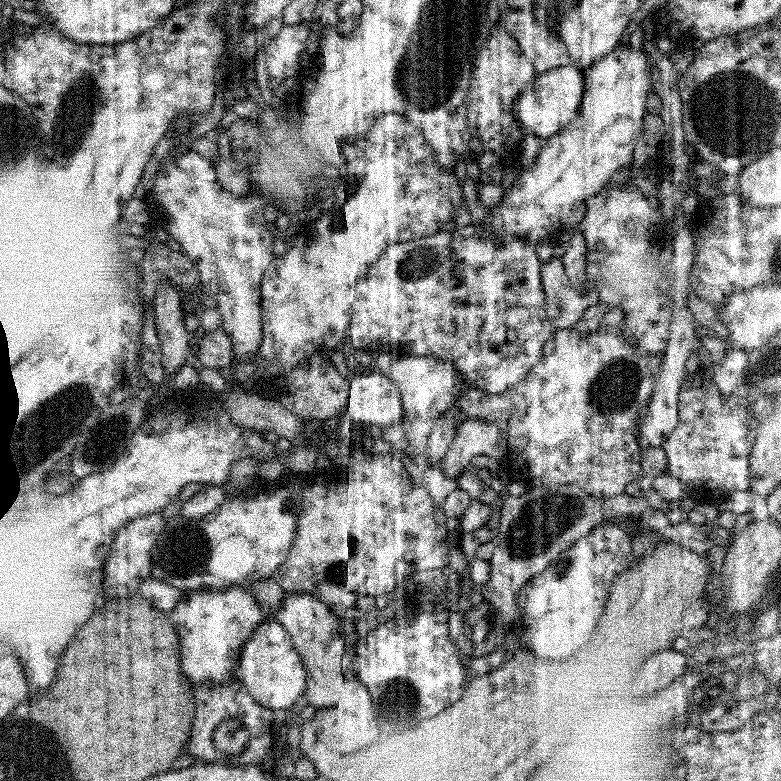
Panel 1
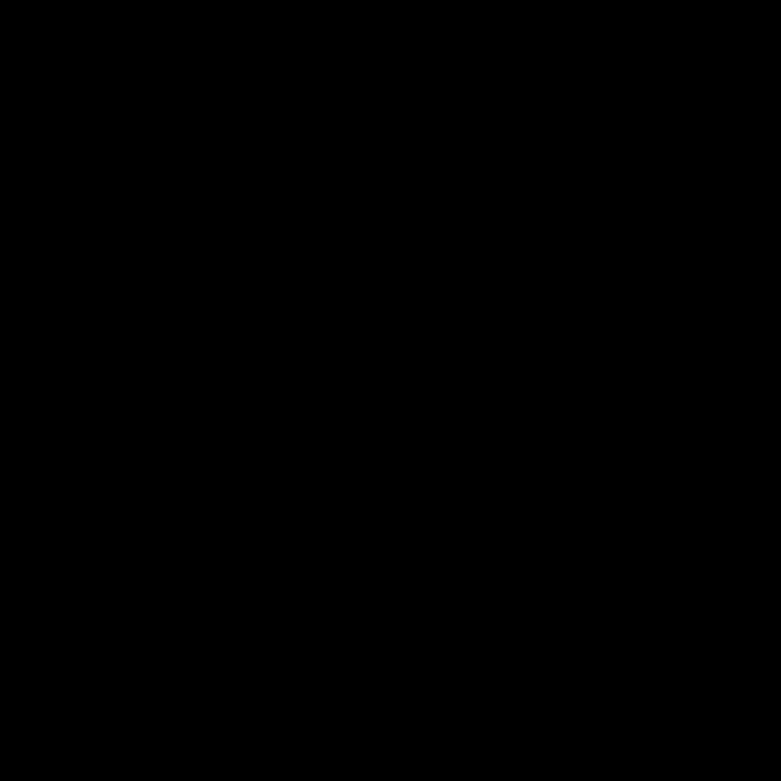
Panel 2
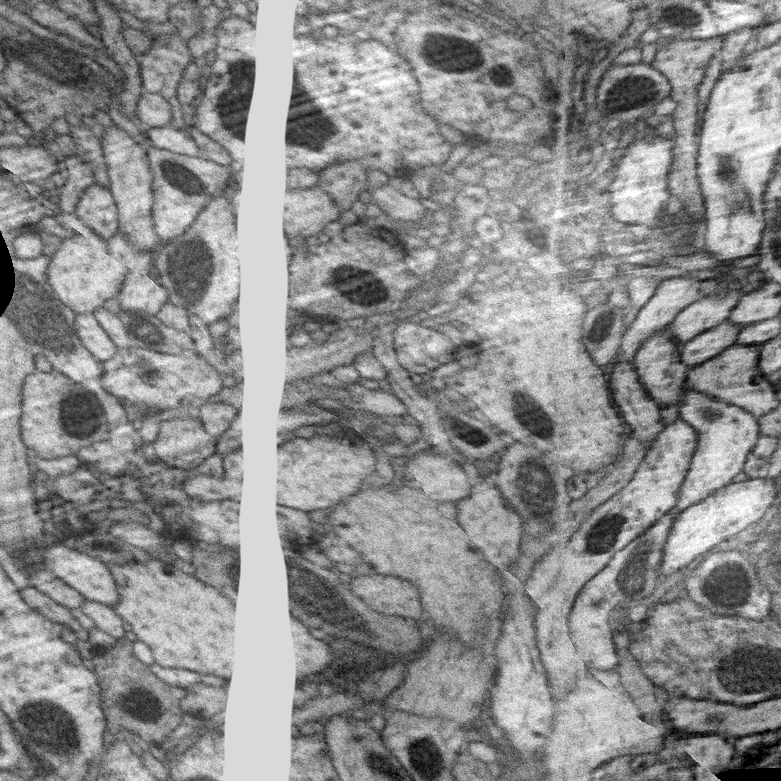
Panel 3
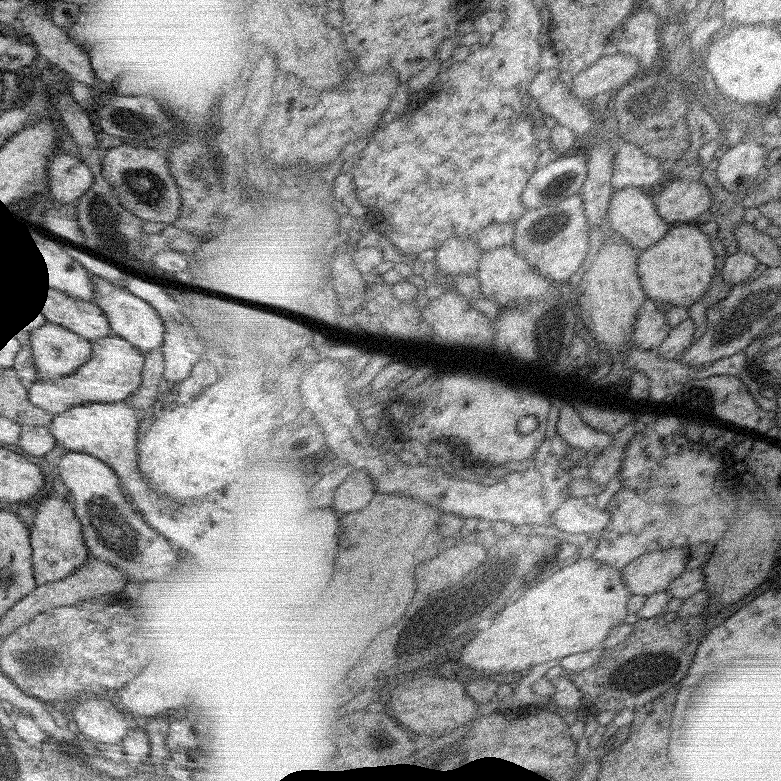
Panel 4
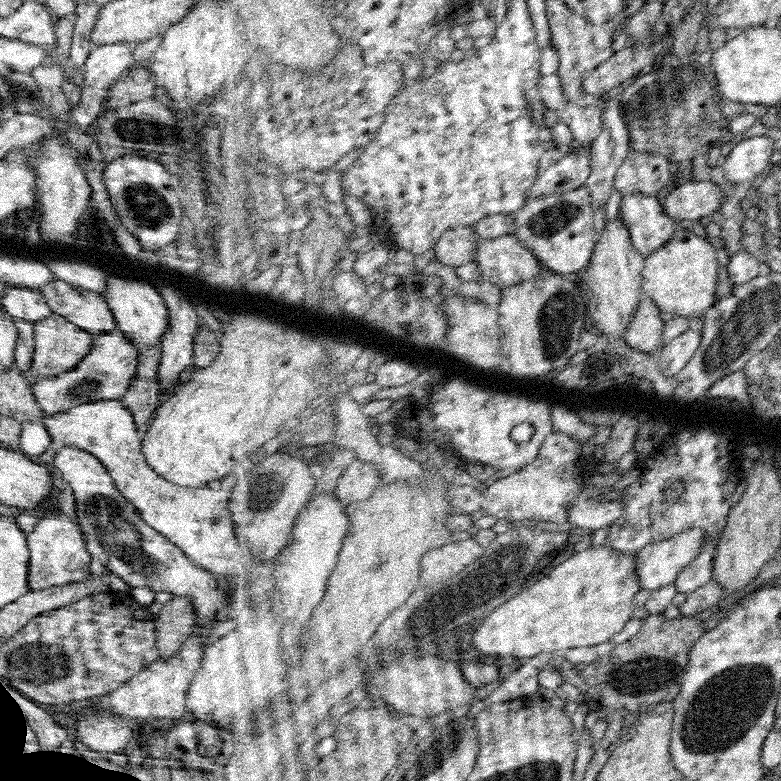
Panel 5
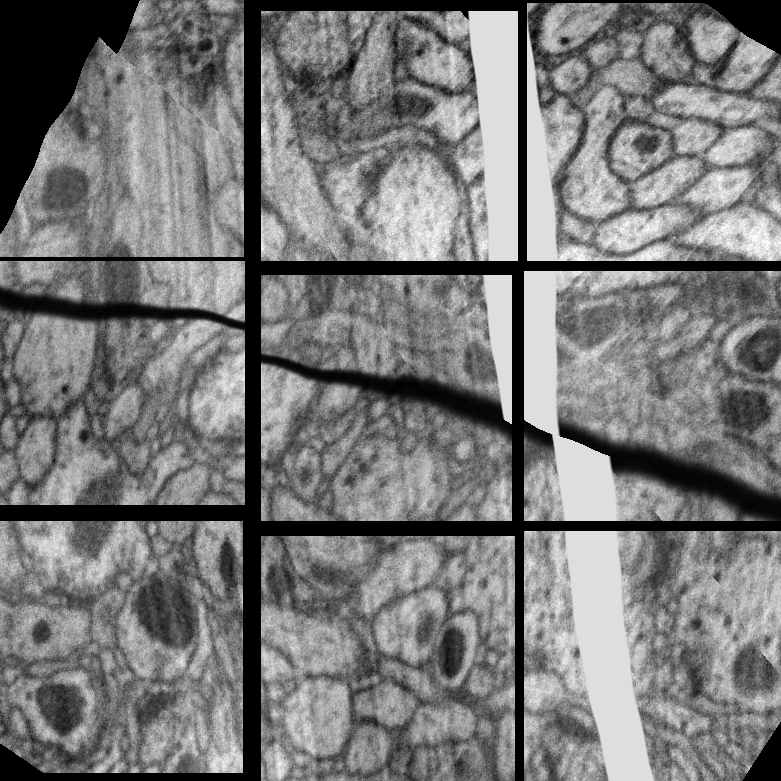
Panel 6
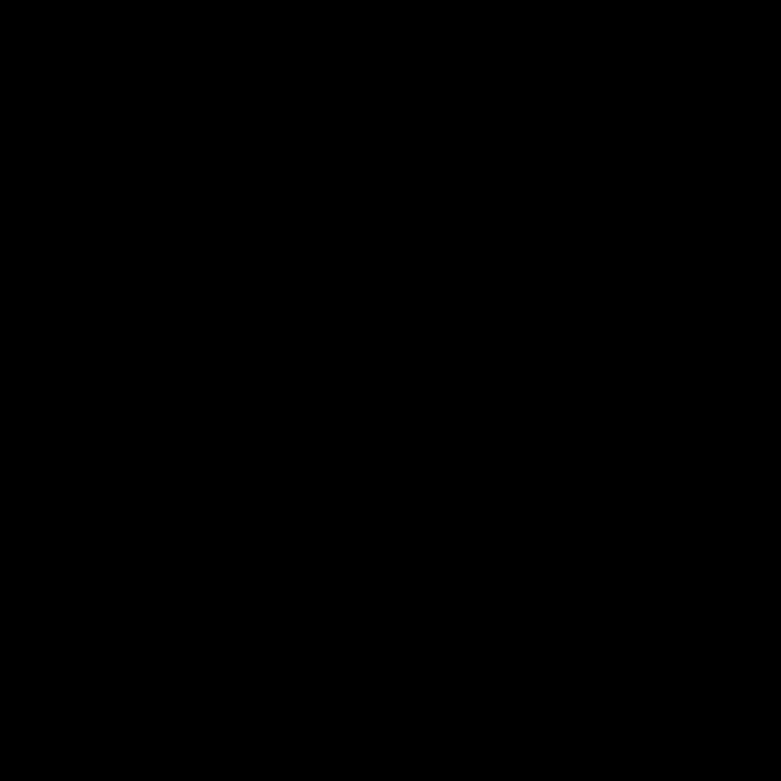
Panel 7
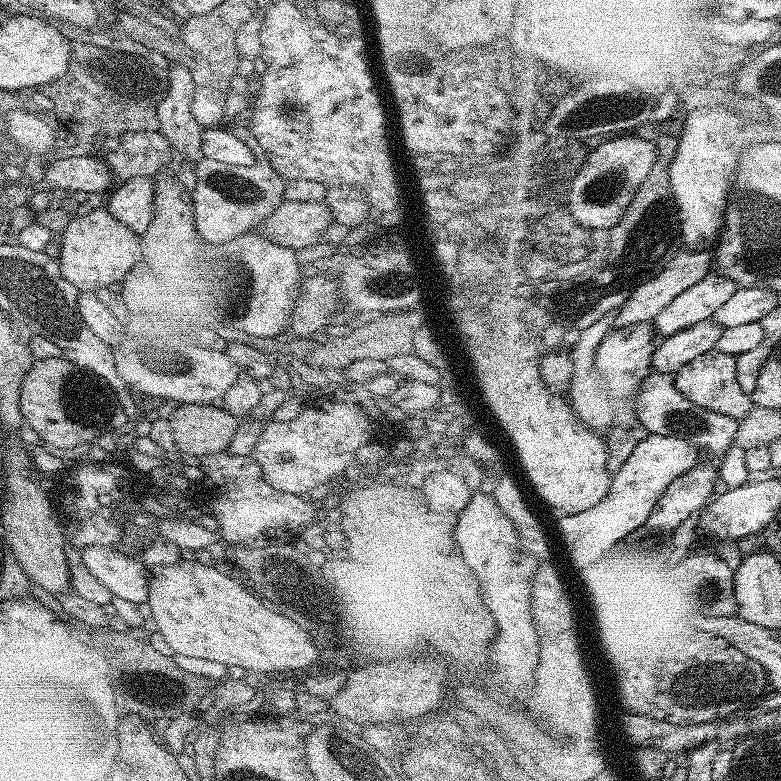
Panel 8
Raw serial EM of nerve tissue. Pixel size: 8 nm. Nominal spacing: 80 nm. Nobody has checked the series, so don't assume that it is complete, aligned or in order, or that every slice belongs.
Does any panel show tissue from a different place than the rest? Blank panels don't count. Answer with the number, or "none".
1

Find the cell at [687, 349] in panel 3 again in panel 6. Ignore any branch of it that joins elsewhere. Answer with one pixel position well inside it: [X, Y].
[665, 182]

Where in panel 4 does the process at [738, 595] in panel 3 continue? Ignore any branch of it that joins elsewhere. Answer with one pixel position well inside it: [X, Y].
[56, 548]

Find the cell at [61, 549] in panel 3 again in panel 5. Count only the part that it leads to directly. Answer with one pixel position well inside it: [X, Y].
[657, 565]

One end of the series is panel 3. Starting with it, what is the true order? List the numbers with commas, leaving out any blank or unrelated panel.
3, 8, 5, 4, 6

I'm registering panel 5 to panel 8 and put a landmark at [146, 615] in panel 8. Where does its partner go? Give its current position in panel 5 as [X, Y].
[648, 600]

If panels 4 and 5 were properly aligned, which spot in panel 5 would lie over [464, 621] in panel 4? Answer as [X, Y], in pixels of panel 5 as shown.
[465, 611]

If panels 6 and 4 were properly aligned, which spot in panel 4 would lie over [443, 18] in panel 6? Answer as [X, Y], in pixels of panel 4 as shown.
[16, 542]

